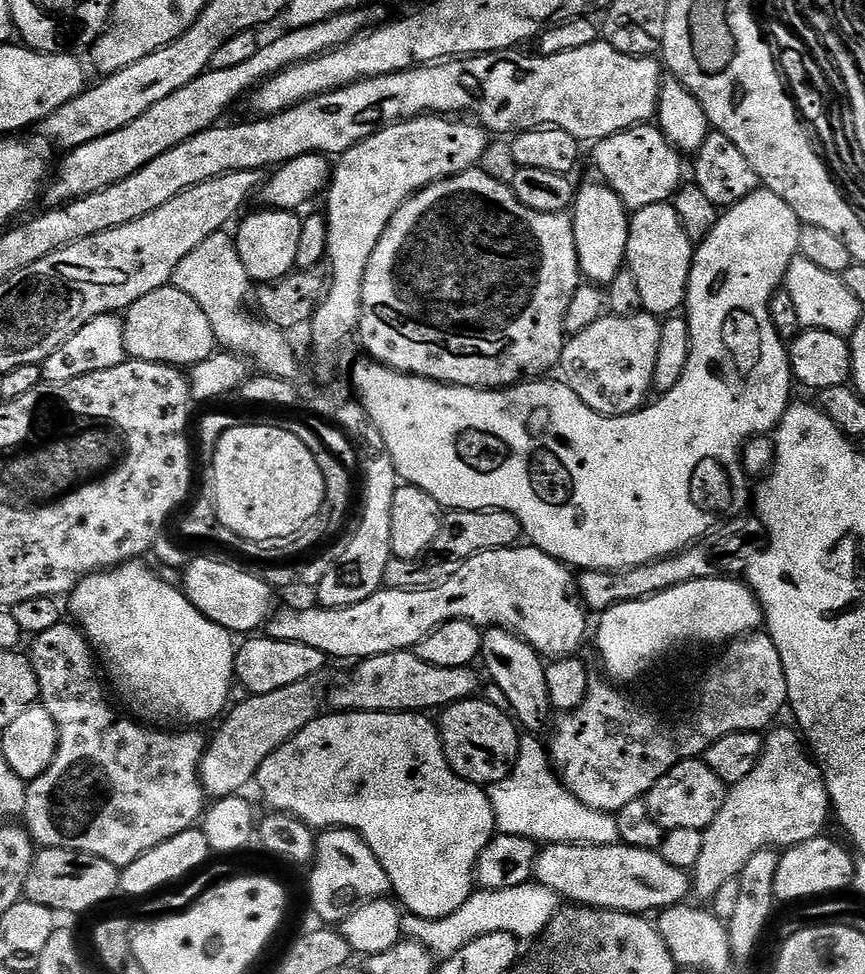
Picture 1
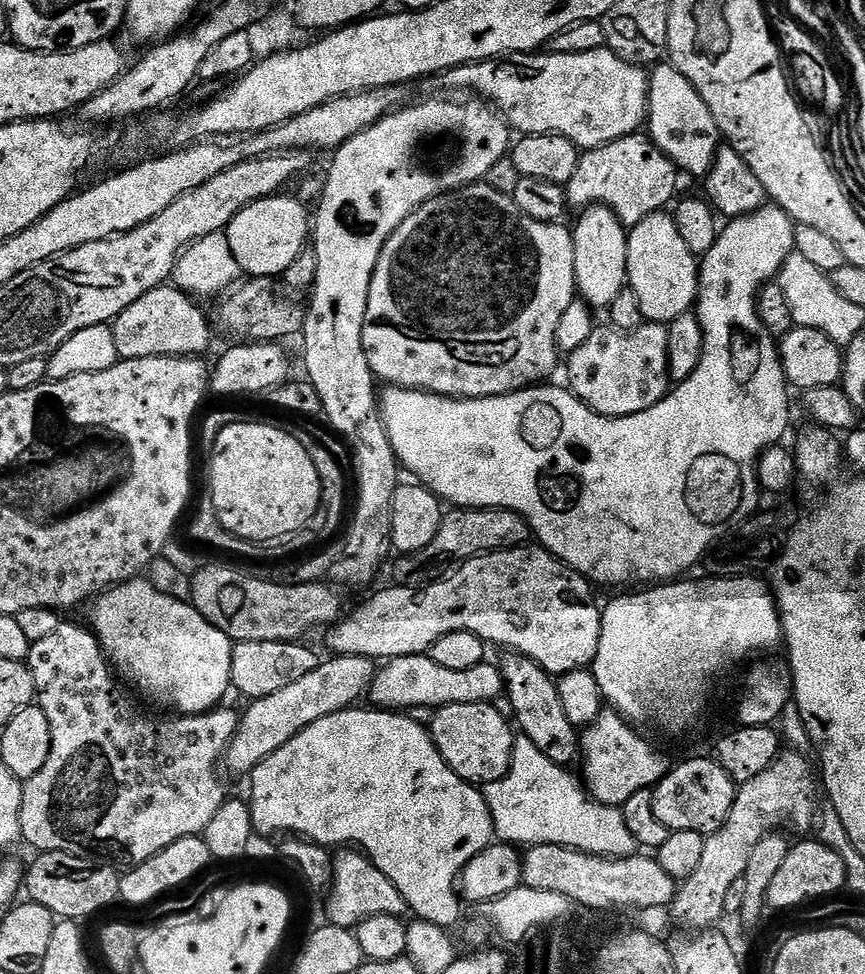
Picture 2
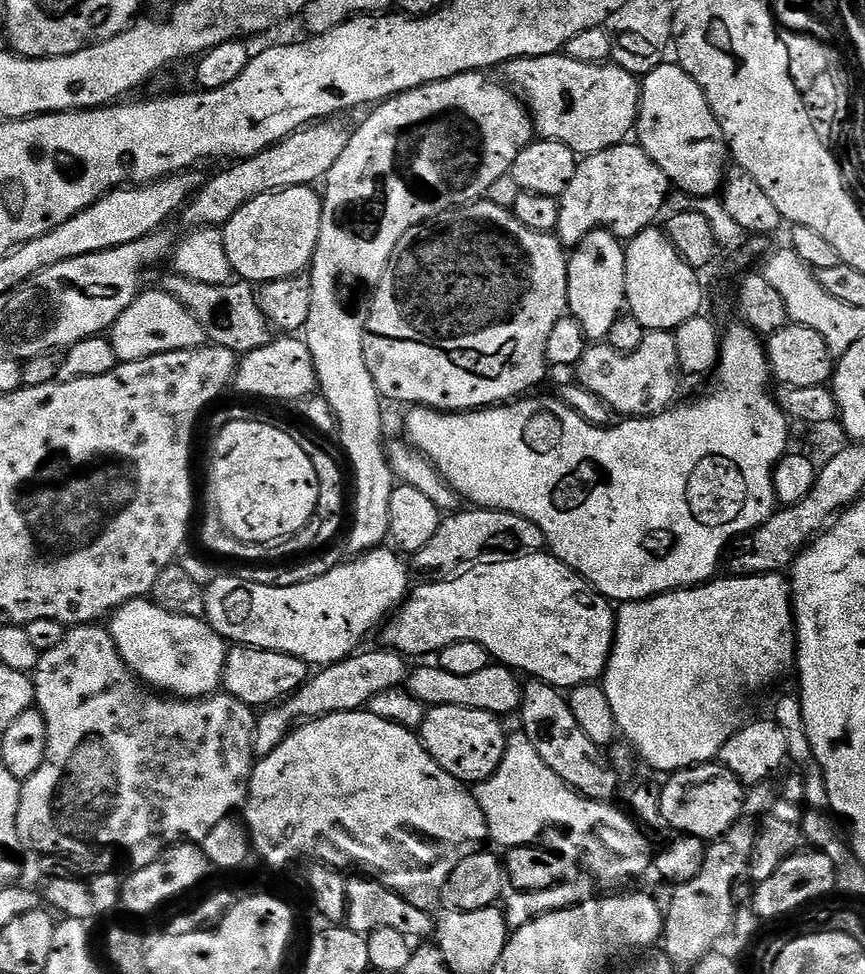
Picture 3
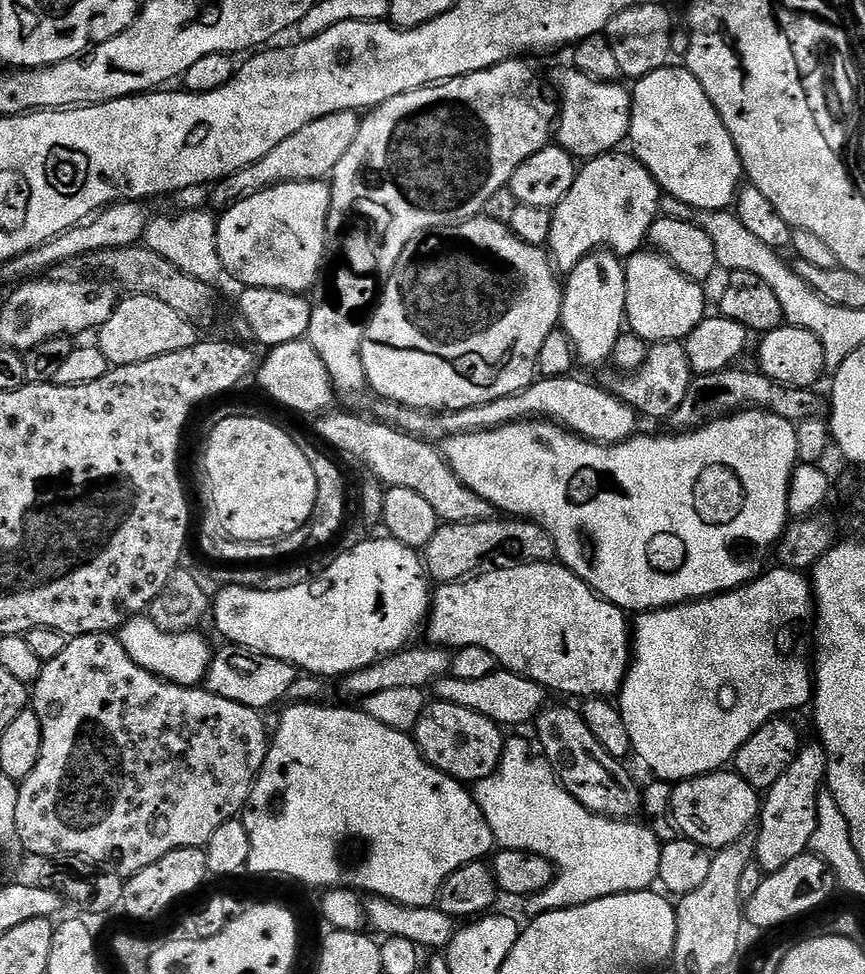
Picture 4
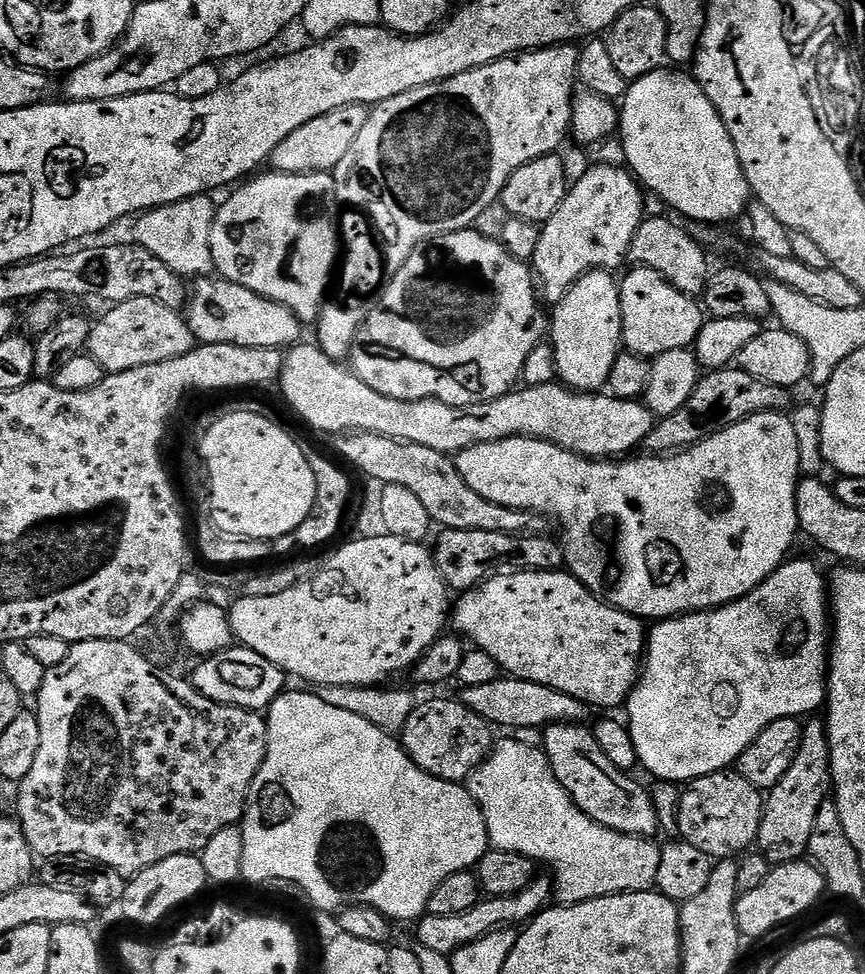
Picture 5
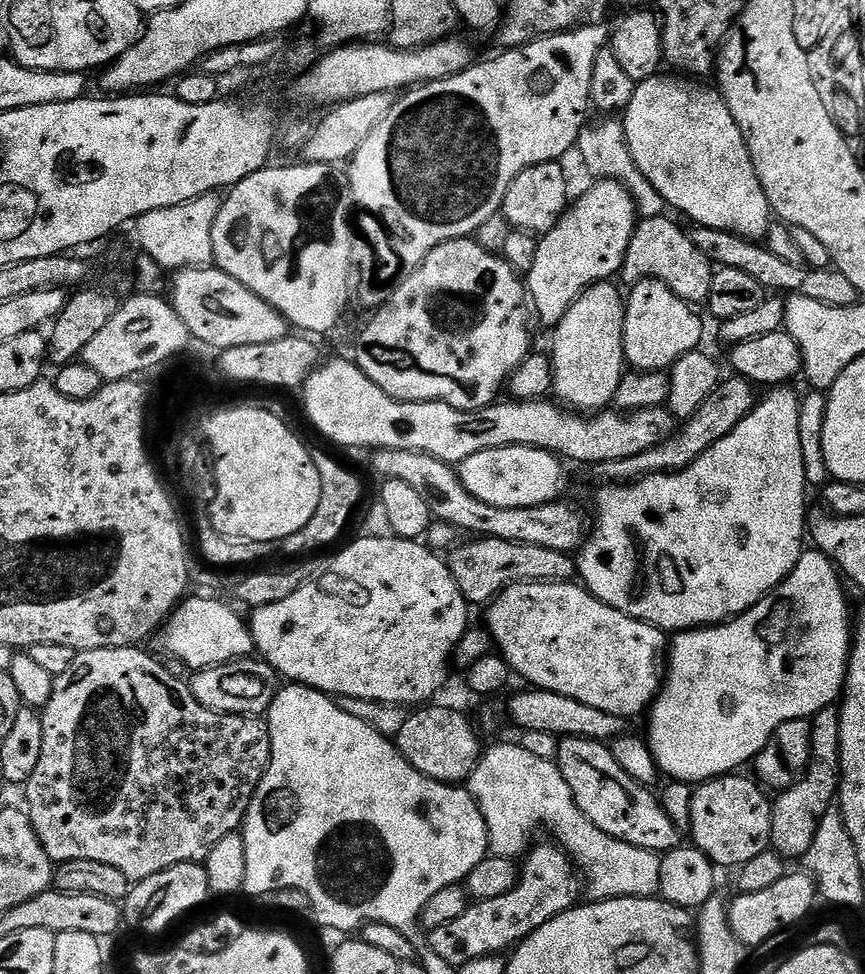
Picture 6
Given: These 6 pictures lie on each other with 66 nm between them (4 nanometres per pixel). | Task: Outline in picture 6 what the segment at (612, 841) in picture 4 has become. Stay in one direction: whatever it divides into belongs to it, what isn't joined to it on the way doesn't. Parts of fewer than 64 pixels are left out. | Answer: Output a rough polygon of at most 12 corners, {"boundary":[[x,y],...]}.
{"boundary":[[518,742],[468,779],[495,855],[521,857],[536,822],[589,901],[652,898],[661,857],[599,830],[555,761]]}

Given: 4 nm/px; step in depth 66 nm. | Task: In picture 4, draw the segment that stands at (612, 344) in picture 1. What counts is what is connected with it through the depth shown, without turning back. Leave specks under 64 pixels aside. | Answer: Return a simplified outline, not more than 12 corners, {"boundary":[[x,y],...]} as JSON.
{"boundary":[[683,343],[653,344],[610,384],[641,417],[663,421],[690,390]]}

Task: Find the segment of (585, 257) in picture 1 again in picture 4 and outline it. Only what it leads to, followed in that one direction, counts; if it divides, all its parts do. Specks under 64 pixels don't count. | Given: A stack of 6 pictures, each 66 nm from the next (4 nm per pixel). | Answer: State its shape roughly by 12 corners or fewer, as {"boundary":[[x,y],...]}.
{"boundary":[[591,252],[562,284],[577,361],[608,364],[626,328],[626,274]]}

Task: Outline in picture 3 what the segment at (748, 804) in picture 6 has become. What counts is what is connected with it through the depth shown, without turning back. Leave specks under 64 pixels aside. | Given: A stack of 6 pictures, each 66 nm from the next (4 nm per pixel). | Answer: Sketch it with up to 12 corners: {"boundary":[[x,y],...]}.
{"boundary":[[713,762],[671,773],[662,818],[711,842],[745,815],[746,786]]}

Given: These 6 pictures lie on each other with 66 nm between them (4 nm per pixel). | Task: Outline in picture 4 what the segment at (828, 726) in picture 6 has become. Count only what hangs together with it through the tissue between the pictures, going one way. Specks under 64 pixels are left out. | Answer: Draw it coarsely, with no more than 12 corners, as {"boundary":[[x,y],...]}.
{"boundary":[[805,743],[767,789],[754,832],[766,874],[809,851],[825,787],[823,746]]}

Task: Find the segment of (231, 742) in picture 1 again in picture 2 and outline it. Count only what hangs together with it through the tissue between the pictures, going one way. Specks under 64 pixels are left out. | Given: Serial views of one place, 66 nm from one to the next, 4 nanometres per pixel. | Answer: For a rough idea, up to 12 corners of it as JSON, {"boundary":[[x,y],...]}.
{"boundary":[[333,655],[243,709],[227,771],[251,774],[294,734],[359,705],[378,671]]}

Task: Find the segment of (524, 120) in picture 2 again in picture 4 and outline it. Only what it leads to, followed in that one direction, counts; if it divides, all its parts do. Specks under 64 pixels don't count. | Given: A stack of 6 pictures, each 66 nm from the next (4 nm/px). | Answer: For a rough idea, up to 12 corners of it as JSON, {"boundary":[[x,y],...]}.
{"boundary":[[575,68],[556,76],[554,140],[587,162],[629,139],[632,94]]}

